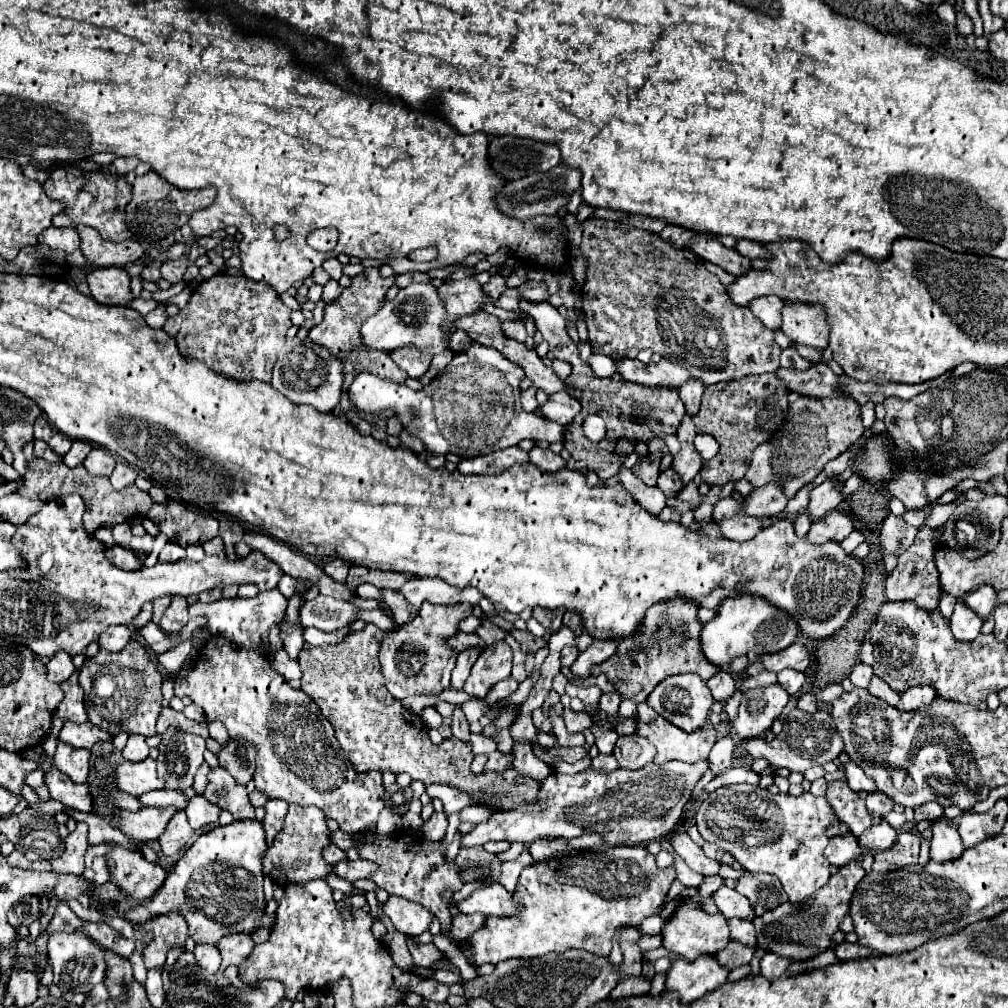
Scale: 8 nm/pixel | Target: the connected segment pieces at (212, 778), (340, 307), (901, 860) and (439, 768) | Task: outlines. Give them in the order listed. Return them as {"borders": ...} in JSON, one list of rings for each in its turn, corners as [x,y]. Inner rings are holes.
{"borders":[[[[221,766],[209,772],[203,796],[211,804],[229,810],[235,816],[235,820],[255,820],[255,808],[249,804],[247,788],[235,784],[231,774],[227,770],[221,770]]],[[[365,268],[365,272],[361,272],[359,276],[353,278],[353,284],[349,288],[343,290],[341,296],[345,296],[345,300],[337,298],[337,302],[327,304],[325,306],[325,316],[323,322],[319,326],[313,326],[309,330],[309,338],[319,344],[325,346],[329,352],[337,354],[343,360],[343,374],[345,374],[345,382],[343,382],[343,396],[339,406],[333,410],[335,414],[343,414],[347,410],[353,408],[351,402],[347,402],[347,388],[353,382],[353,378],[361,372],[371,372],[377,374],[381,378],[393,380],[397,384],[403,384],[407,380],[407,374],[403,370],[399,370],[399,366],[387,356],[387,352],[379,352],[379,350],[365,350],[365,346],[361,346],[361,338],[359,338],[359,330],[361,330],[361,322],[369,316],[373,316],[377,310],[381,310],[381,298],[385,298],[385,292],[393,286],[395,276],[391,278],[383,278],[379,274],[379,268]]],[[[901,832],[897,842],[889,850],[875,854],[873,870],[875,872],[889,872],[889,870],[899,870],[909,864],[917,864],[919,844],[921,844],[919,836],[915,836],[911,832]]],[[[367,624],[365,630],[347,634],[335,646],[307,648],[301,650],[297,658],[303,670],[301,690],[313,698],[321,714],[331,722],[335,736],[353,768],[357,772],[407,772],[413,780],[421,780],[427,786],[449,784],[459,790],[467,790],[471,796],[481,800],[479,804],[493,804],[499,810],[509,810],[521,802],[533,802],[533,794],[539,790],[539,782],[521,778],[513,768],[507,772],[475,776],[469,768],[473,760],[469,742],[449,738],[441,746],[435,746],[429,740],[421,718],[397,702],[383,686],[383,674],[377,662],[381,638],[383,632],[375,624]],[[505,786],[509,786],[509,792],[505,792]]]]}

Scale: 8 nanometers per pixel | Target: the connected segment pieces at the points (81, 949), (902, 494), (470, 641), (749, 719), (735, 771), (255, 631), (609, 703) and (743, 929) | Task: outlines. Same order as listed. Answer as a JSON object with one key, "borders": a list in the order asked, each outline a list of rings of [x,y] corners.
{"borders":[[[[51,932],[47,940],[47,954],[49,962],[53,966],[55,984],[63,992],[81,992],[89,994],[91,988],[99,982],[103,982],[105,974],[105,962],[103,962],[103,950],[83,932]]],[[[903,468],[897,472],[893,480],[889,480],[887,492],[899,498],[905,510],[915,510],[915,508],[925,508],[929,504],[923,486],[925,486],[925,476],[921,472]]],[[[465,632],[455,634],[449,644],[451,644],[451,646],[457,646],[457,652],[463,652],[463,650],[473,648],[473,646],[483,646],[483,648],[485,648],[485,644],[481,642],[479,636],[475,636],[475,634],[465,634]]],[[[779,682],[765,688],[755,688],[743,696],[739,716],[731,724],[731,730],[739,734],[739,740],[763,736],[787,702],[789,694]]],[[[731,768],[727,772],[723,772],[721,776],[715,776],[709,786],[705,788],[705,792],[713,792],[721,786],[729,786],[729,784],[739,784],[739,782],[747,782],[753,786],[759,786],[759,774],[755,774],[751,768]]],[[[267,590],[257,594],[255,598],[231,598],[231,600],[217,600],[211,604],[203,604],[203,602],[193,602],[189,604],[189,616],[205,616],[207,618],[207,628],[213,636],[223,636],[229,642],[257,642],[257,646],[261,646],[261,650],[269,650],[269,640],[267,640],[267,630],[269,626],[277,624],[277,618],[281,618],[281,614],[285,614],[285,598],[281,596],[281,592],[275,590]]],[[[603,694],[599,698],[599,710],[607,712],[609,716],[615,716],[617,710],[619,710],[619,702],[621,702],[619,694]]],[[[733,918],[729,920],[729,930],[731,930],[731,936],[745,944],[745,946],[755,946],[757,944],[757,936],[755,936],[755,928],[749,920],[741,920],[741,918]]]]}

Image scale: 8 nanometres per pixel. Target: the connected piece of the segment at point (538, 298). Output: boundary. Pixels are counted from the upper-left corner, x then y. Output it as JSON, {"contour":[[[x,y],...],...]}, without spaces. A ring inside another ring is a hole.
{"contour":[[[521,284],[525,286],[525,290],[529,294],[525,294],[525,298],[519,298],[519,300],[531,300],[531,302],[543,302],[547,298],[547,290],[545,290],[545,284]]]}

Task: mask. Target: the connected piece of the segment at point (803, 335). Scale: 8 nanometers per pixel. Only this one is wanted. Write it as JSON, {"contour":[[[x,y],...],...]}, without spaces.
{"contour":[[[795,302],[793,306],[785,304],[785,308],[787,310],[783,310],[783,326],[781,326],[781,332],[785,336],[789,336],[797,344],[827,348],[831,328],[823,306]]]}

